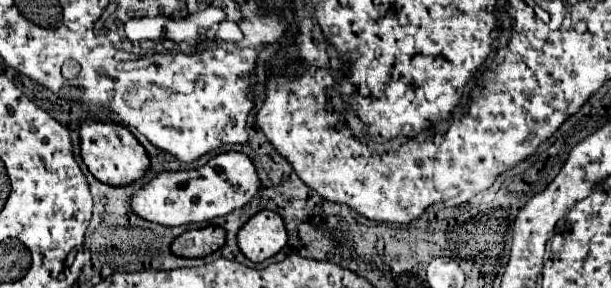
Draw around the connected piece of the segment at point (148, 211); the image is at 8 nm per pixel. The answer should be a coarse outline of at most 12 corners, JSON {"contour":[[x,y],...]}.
{"contour":[[227,151],[167,171],[131,209],[167,227],[241,209],[261,189],[253,161]]}

